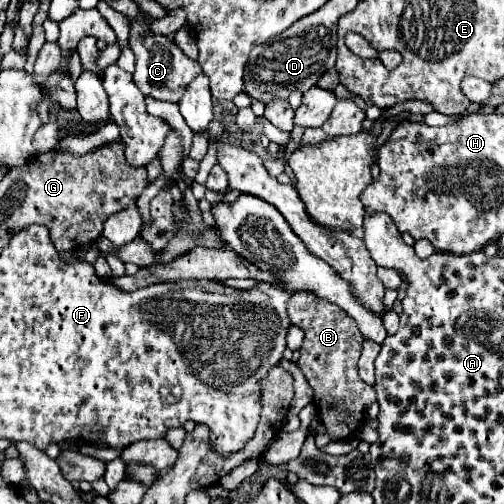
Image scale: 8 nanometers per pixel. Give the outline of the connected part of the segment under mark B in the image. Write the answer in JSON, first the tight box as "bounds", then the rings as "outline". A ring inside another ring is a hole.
{"bounds":[288,291,376,441],"outline":[[[298,291],[290,297],[288,315],[290,321],[306,333],[298,367],[316,393],[314,405],[318,409],[318,417],[332,441],[342,441],[356,431],[366,409],[376,401],[374,387],[366,385],[358,377],[358,359],[364,339],[360,337],[356,323],[340,307],[312,295],[310,291]]]}

